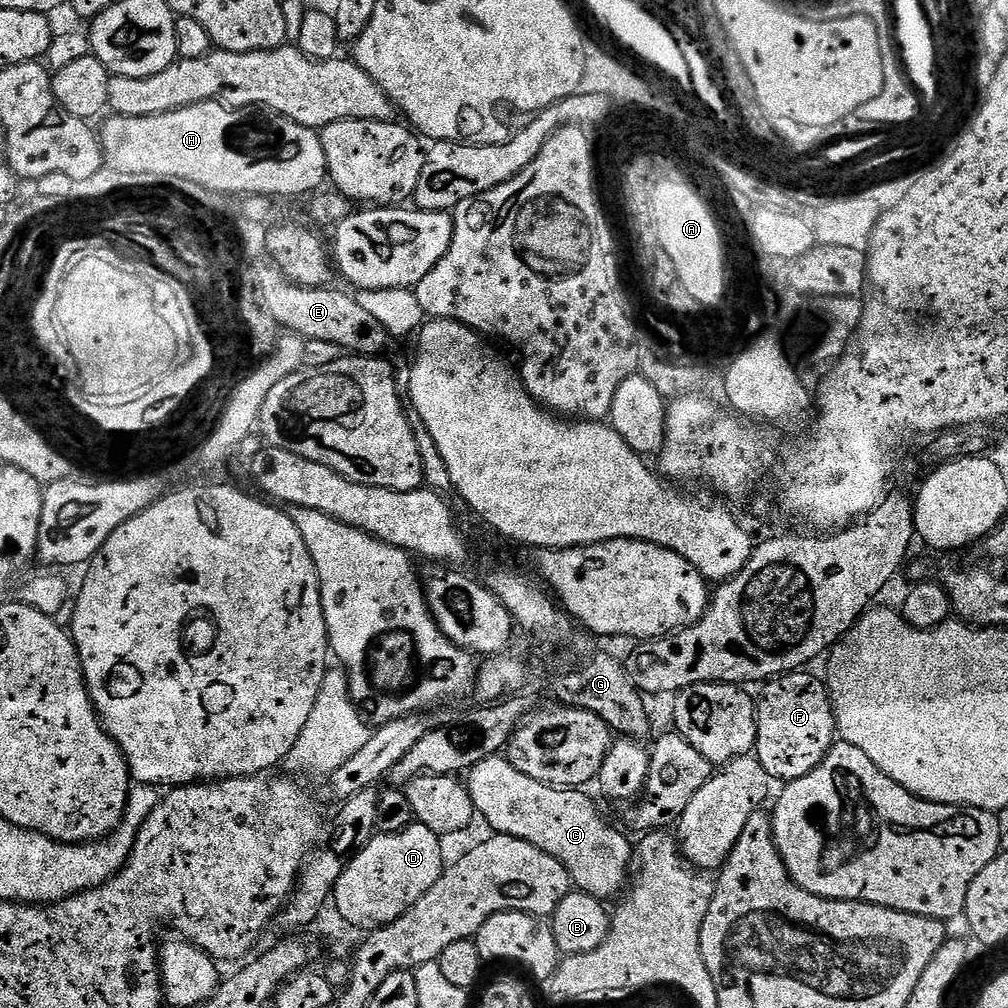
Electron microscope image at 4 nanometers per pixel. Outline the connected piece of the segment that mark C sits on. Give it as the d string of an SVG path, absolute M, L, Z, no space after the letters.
M503 755L491 756L475 764L467 773L466 783L472 804L476 807L476 816L484 819L492 827L493 833L522 838L530 842L530 846L550 854L550 858L558 858L558 862L566 866L568 877L579 891L588 892L603 901L607 901L608 896L619 897L625 891L634 864L633 841L628 841L618 829L611 828L600 817L600 812L596 809L595 802L587 796L587 791L555 788L553 784L538 782L538 778L522 774L522 770L515 768Z

